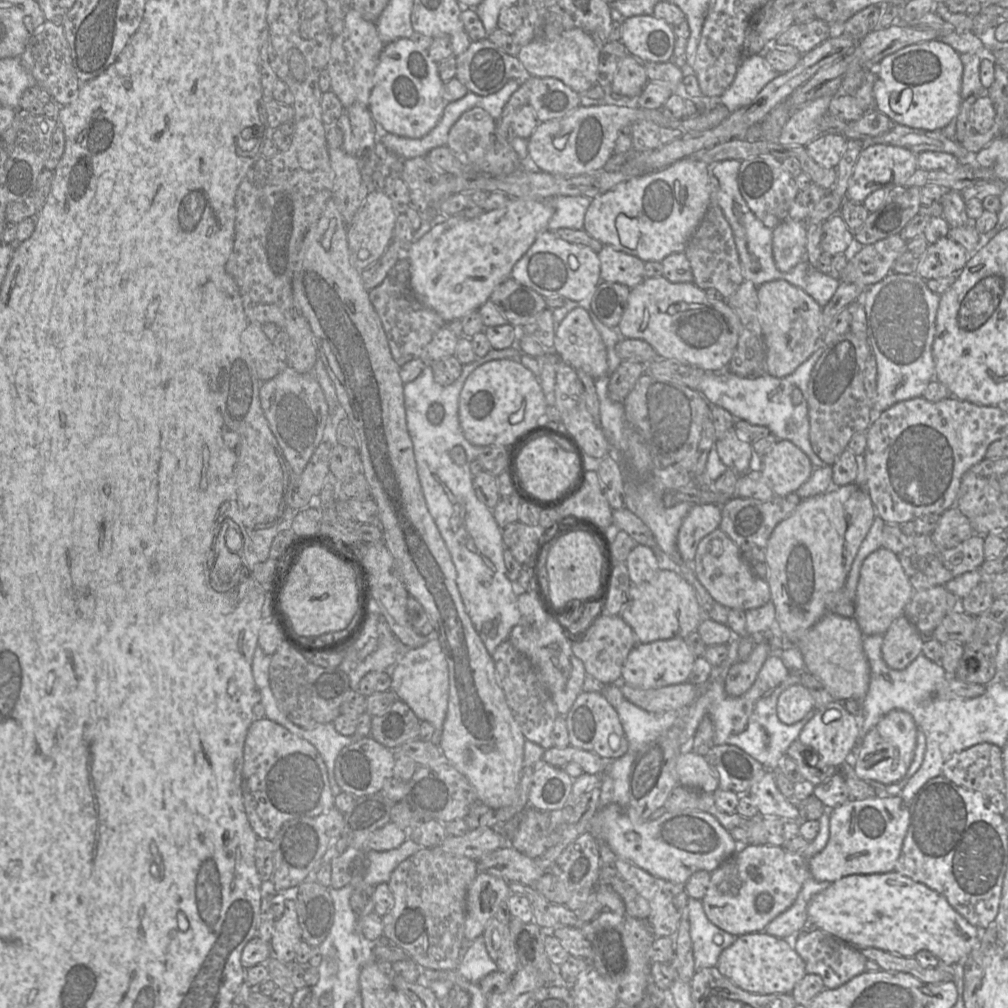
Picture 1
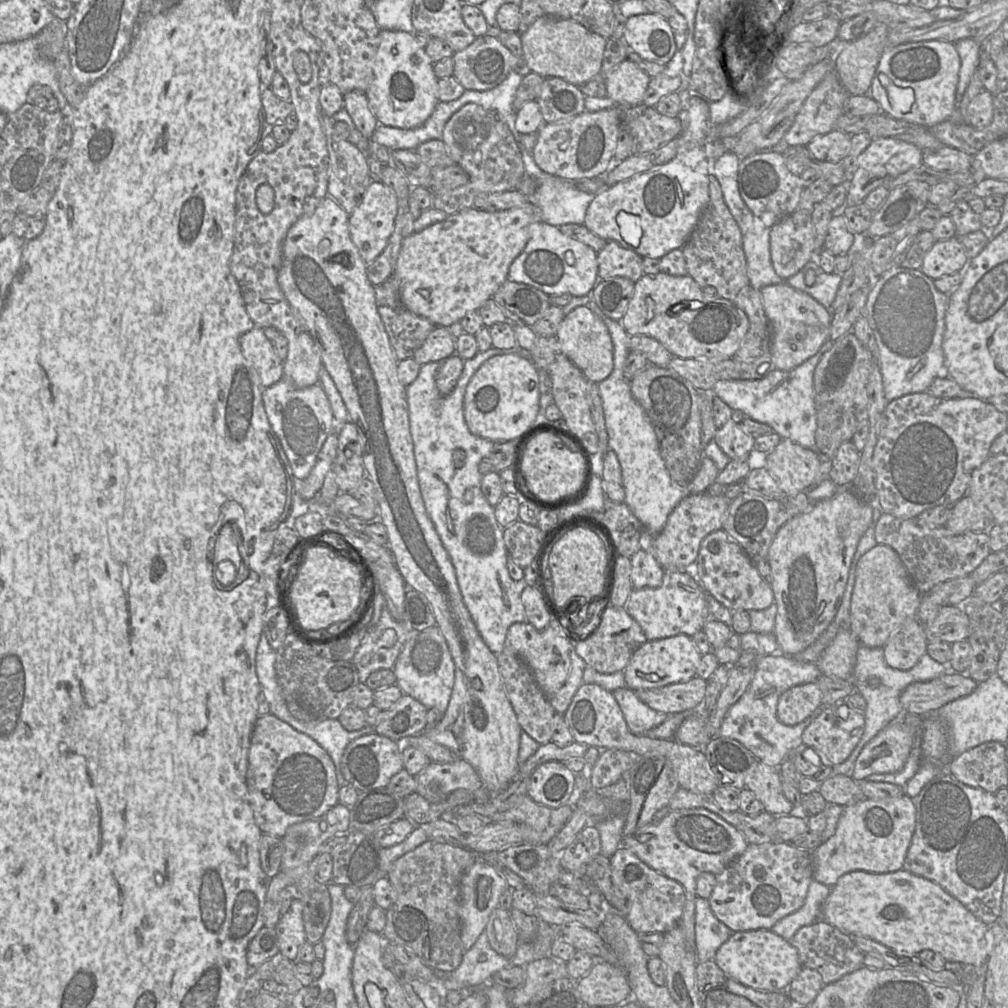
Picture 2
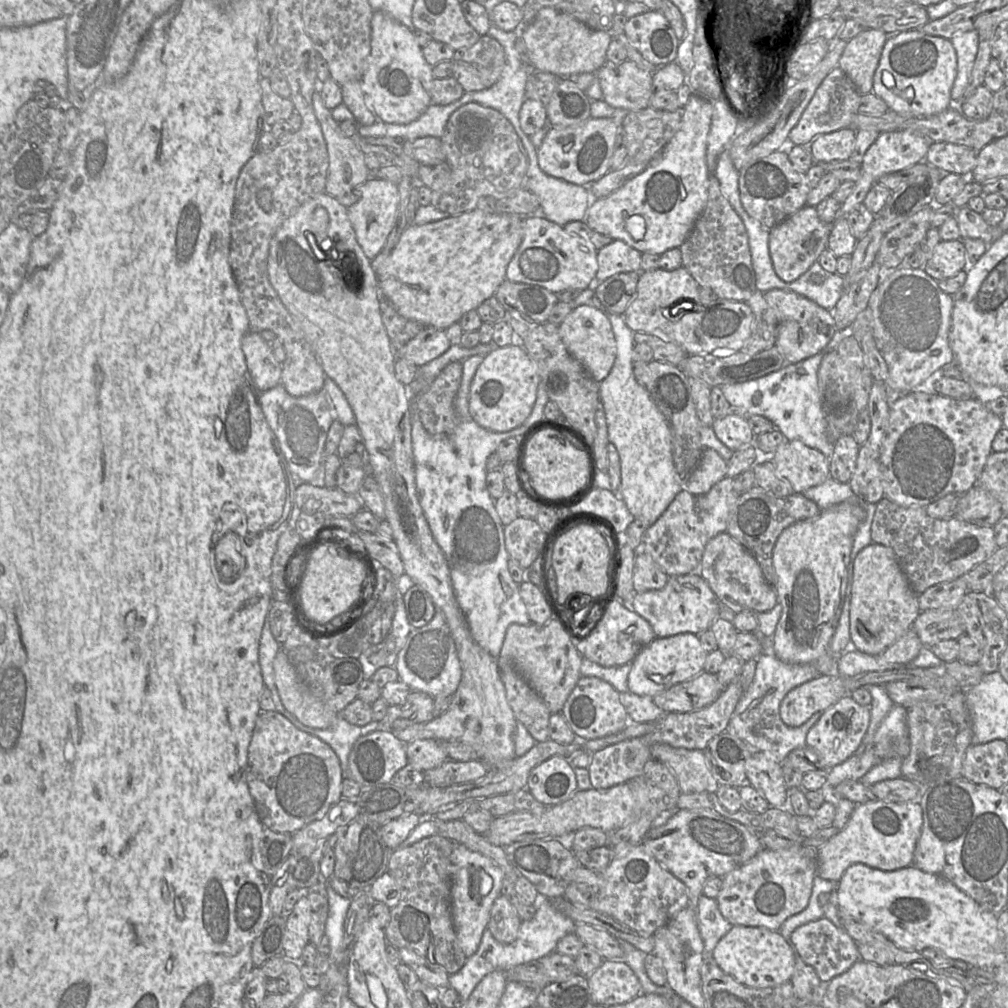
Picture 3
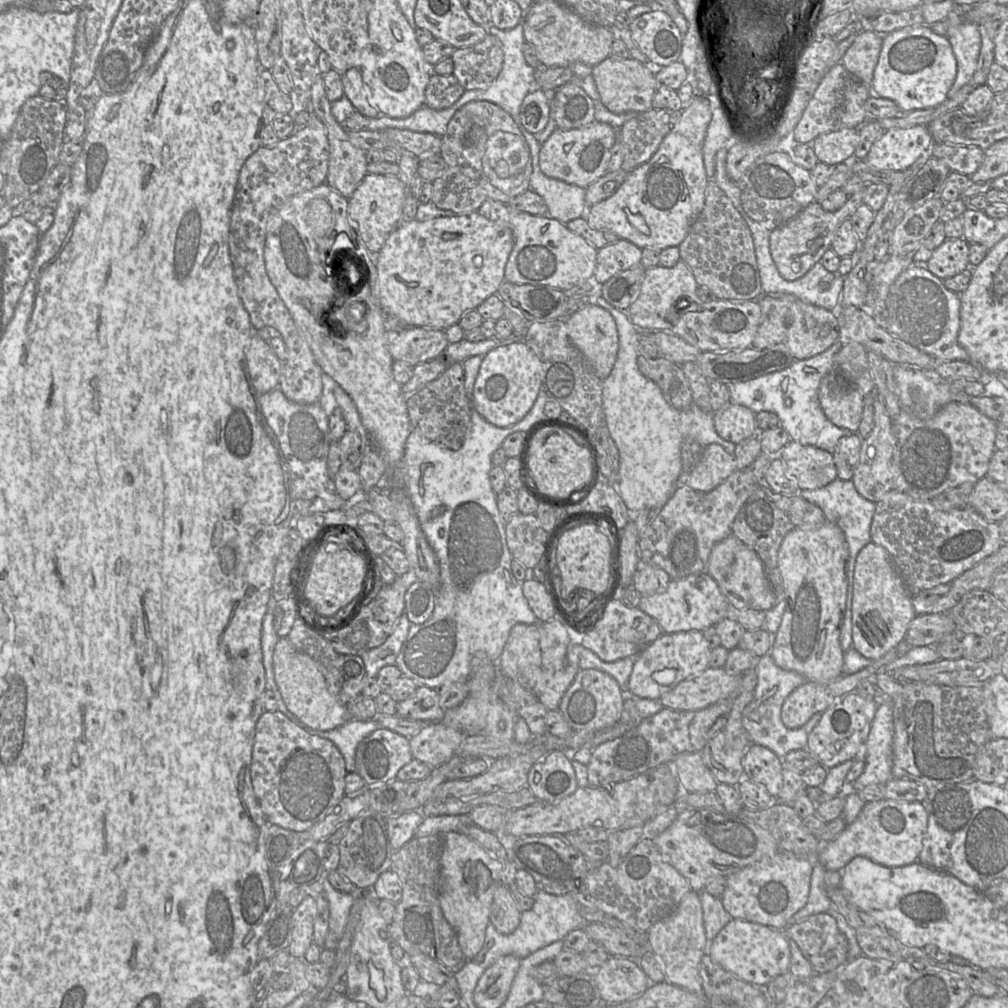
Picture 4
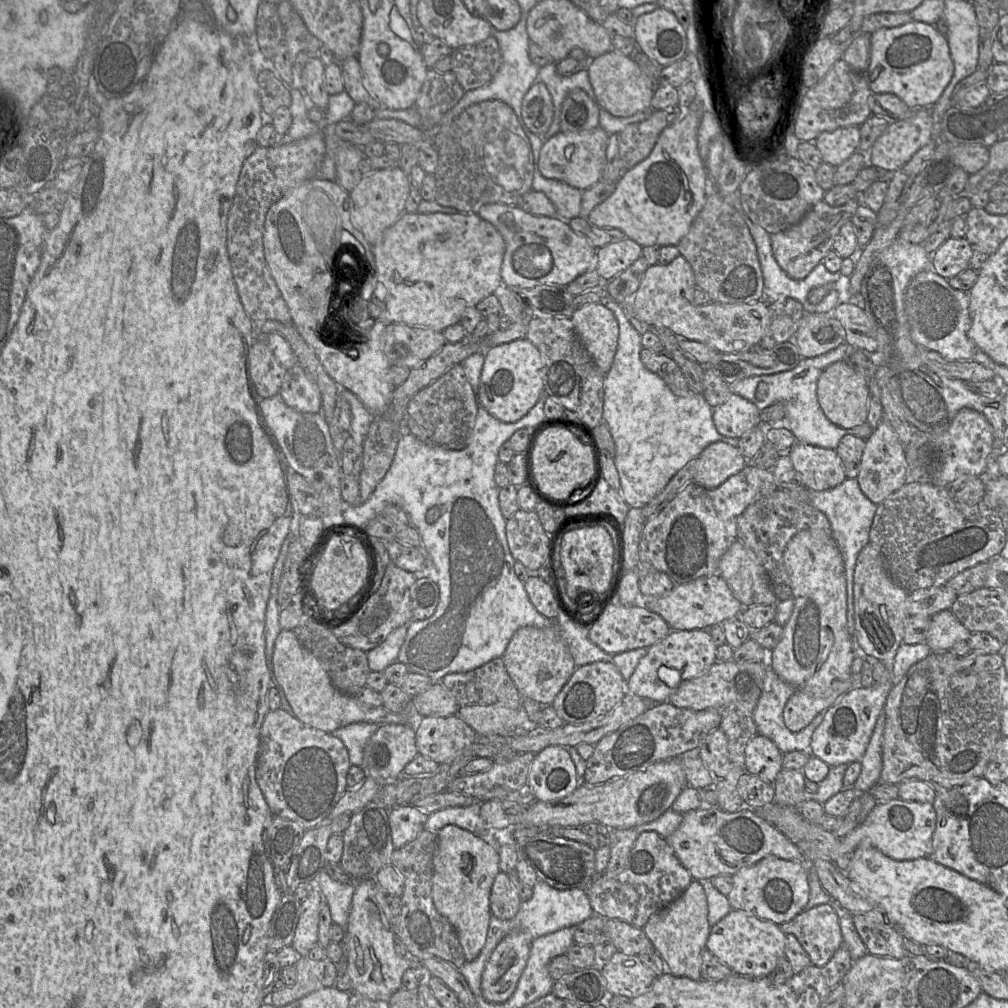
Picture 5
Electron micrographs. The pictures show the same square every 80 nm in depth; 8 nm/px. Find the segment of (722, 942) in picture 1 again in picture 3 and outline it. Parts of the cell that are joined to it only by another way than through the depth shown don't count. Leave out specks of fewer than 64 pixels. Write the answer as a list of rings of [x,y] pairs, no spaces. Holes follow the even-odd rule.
[[[703,894],[698,900],[697,923],[707,955],[712,954],[720,939],[733,927],[720,912],[716,899]]]

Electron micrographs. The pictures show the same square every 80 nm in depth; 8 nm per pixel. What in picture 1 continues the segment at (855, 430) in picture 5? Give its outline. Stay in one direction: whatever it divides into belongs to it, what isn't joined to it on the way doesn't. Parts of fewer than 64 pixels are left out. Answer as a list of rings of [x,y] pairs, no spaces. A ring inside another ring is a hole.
[[[819,345],[816,350],[800,364],[791,374],[776,378],[767,373],[758,377],[739,377],[728,370],[716,373],[706,373],[697,391],[710,405],[720,406],[729,411],[736,420],[745,420],[753,425],[767,427],[771,434],[778,440],[789,440],[801,449],[810,459],[814,468],[826,464],[814,453],[809,440],[808,417],[808,383],[814,365],[825,349],[825,345]],[[800,389],[803,400],[795,405],[792,402],[792,391]]]

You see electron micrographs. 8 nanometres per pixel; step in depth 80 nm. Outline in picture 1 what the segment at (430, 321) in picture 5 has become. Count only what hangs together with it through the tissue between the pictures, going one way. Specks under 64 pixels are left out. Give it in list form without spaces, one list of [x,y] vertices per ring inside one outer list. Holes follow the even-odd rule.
[[[510,199],[503,208],[492,210],[475,218],[462,214],[450,216],[445,222],[434,225],[406,252],[410,261],[410,285],[415,297],[437,312],[445,322],[461,319],[489,300],[493,290],[511,278],[516,262],[528,251],[537,236],[548,229],[555,210],[547,200]]]

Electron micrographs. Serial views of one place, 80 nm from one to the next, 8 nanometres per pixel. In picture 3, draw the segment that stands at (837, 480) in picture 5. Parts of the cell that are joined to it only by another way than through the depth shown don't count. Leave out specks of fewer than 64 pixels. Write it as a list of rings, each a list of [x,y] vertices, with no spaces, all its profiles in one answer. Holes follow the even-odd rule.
[[[786,440],[770,456],[777,474],[785,479],[795,493],[803,493],[810,487],[823,483],[830,477],[830,459],[817,449],[803,444],[799,440]]]

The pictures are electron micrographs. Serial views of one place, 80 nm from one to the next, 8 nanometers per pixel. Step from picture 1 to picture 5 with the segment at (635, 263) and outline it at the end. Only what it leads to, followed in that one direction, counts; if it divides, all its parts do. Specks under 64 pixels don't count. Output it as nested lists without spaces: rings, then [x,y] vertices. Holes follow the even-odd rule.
[[[625,238],[597,249],[596,271],[602,281],[608,281],[632,265],[641,255],[642,246]]]

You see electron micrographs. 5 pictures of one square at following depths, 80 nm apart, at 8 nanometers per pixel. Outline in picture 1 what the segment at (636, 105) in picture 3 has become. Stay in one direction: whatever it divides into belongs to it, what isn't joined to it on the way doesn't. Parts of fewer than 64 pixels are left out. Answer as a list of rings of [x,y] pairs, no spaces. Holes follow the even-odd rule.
[[[627,54],[613,77],[610,89],[615,94],[637,98],[648,81],[643,63]]]

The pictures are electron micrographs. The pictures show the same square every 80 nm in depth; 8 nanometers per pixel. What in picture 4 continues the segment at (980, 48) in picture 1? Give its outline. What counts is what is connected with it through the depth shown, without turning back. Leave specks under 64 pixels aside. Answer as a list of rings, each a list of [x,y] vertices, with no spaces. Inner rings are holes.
[[[962,22],[951,26],[947,32],[947,38],[957,62],[957,75],[946,98],[951,99],[960,88],[971,83],[977,69],[981,48],[979,25]]]

